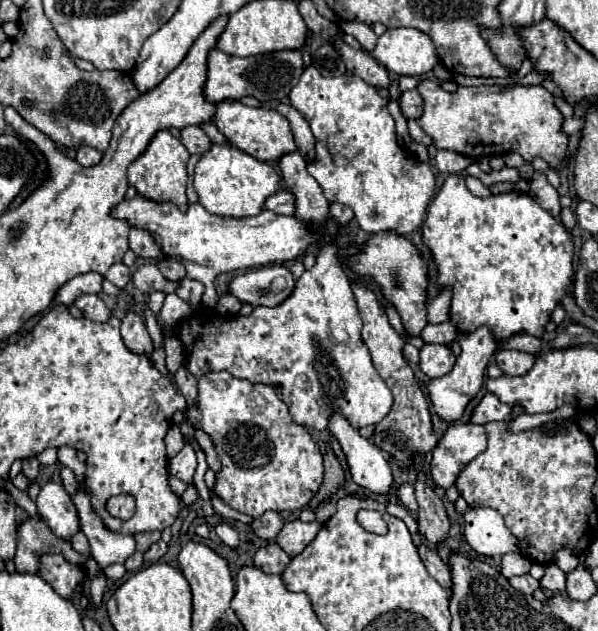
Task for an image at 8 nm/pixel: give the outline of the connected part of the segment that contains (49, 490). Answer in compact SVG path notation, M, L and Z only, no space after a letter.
M45 483L35 503L43 521L55 531L55 535L59 535L59 539L71 539L81 531L75 503L59 483Z

